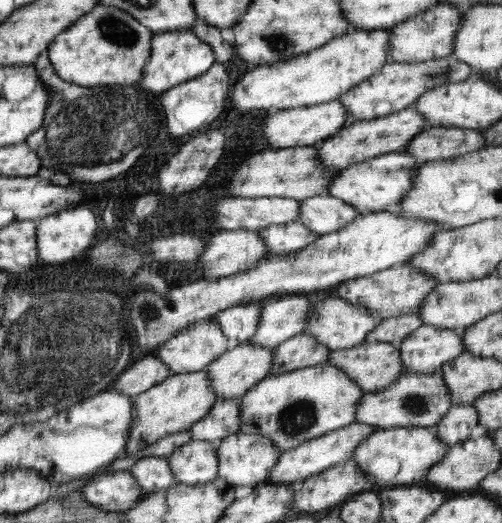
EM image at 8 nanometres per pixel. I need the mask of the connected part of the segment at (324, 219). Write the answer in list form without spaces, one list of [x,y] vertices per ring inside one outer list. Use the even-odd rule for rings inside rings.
[[[315,195],[299,203],[298,221],[320,236],[343,229],[360,214],[353,206],[331,195]]]

